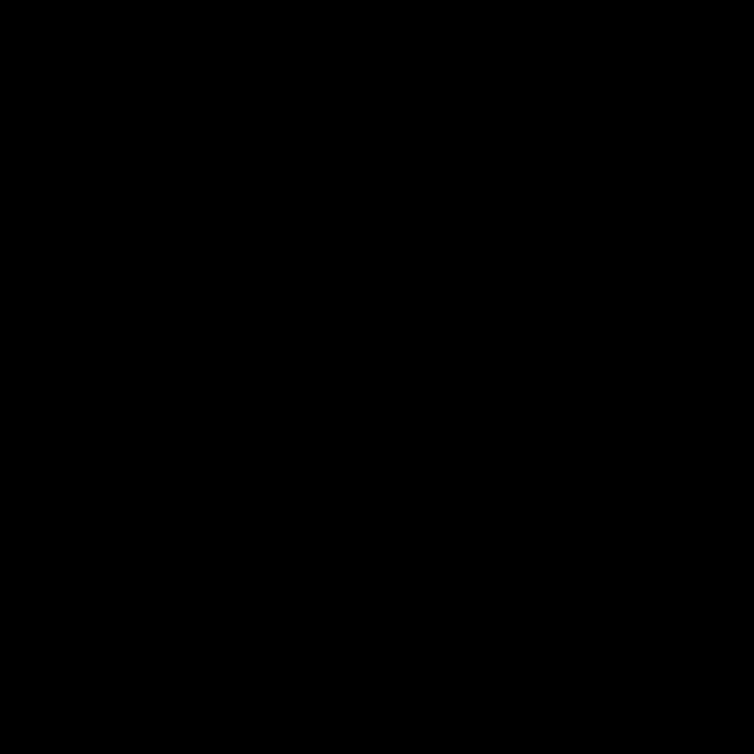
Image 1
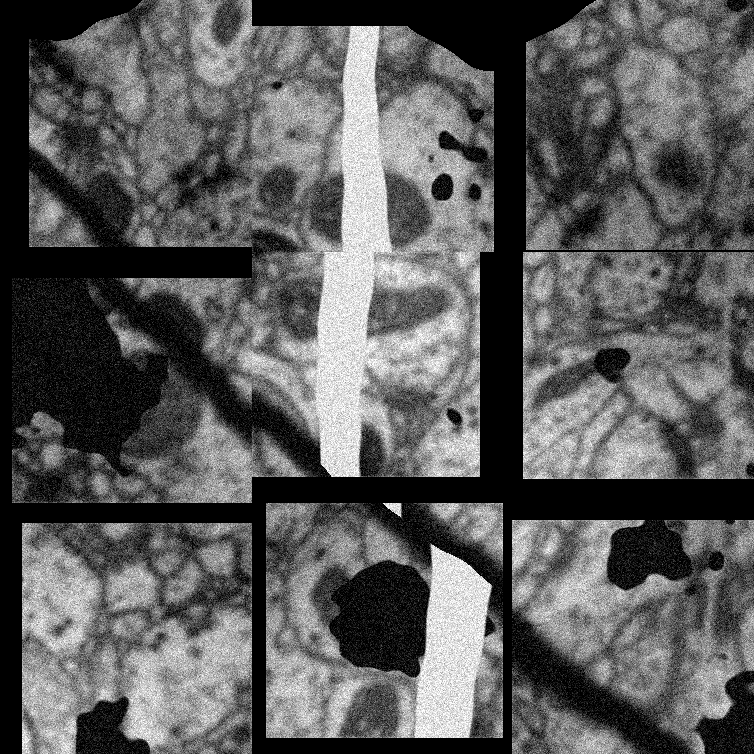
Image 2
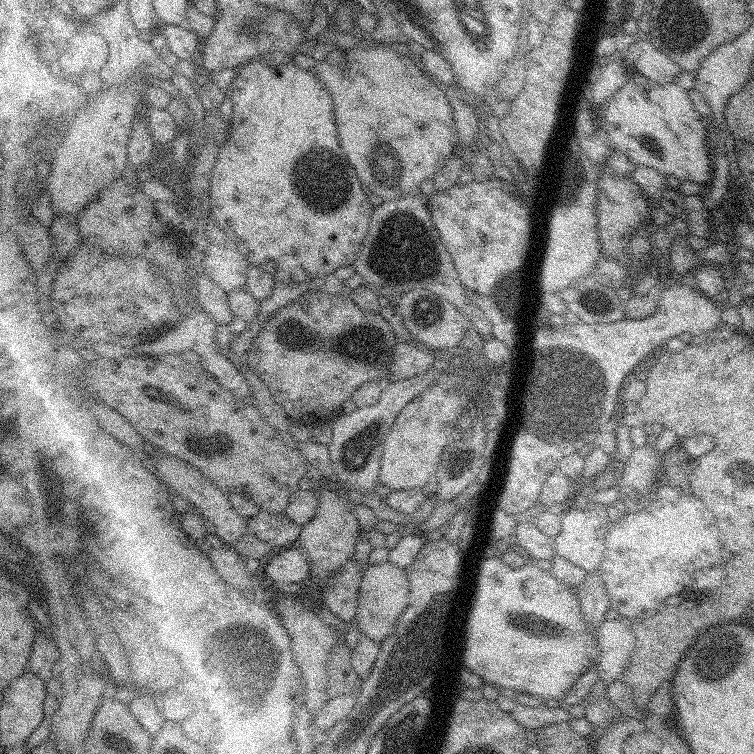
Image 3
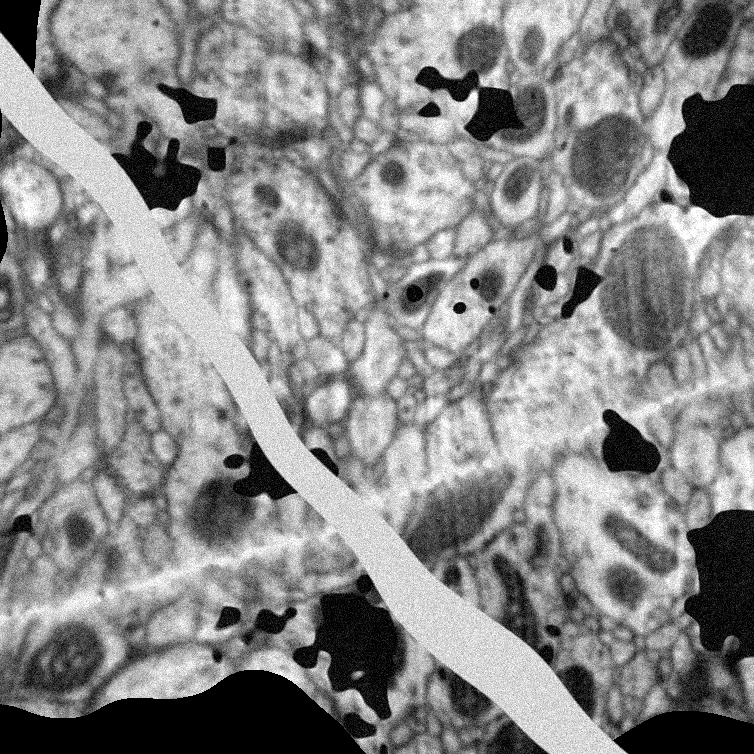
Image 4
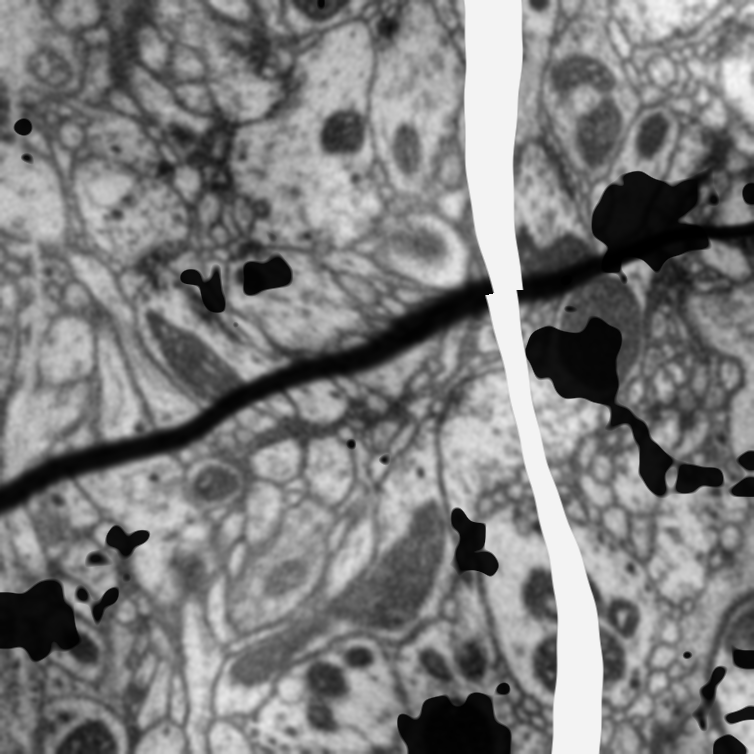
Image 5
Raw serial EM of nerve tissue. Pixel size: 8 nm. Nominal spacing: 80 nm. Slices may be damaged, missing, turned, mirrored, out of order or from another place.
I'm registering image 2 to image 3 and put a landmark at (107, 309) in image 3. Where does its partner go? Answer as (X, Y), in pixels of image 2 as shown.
(630, 282)

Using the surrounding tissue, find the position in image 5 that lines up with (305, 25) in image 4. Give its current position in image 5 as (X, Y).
(163, 148)

